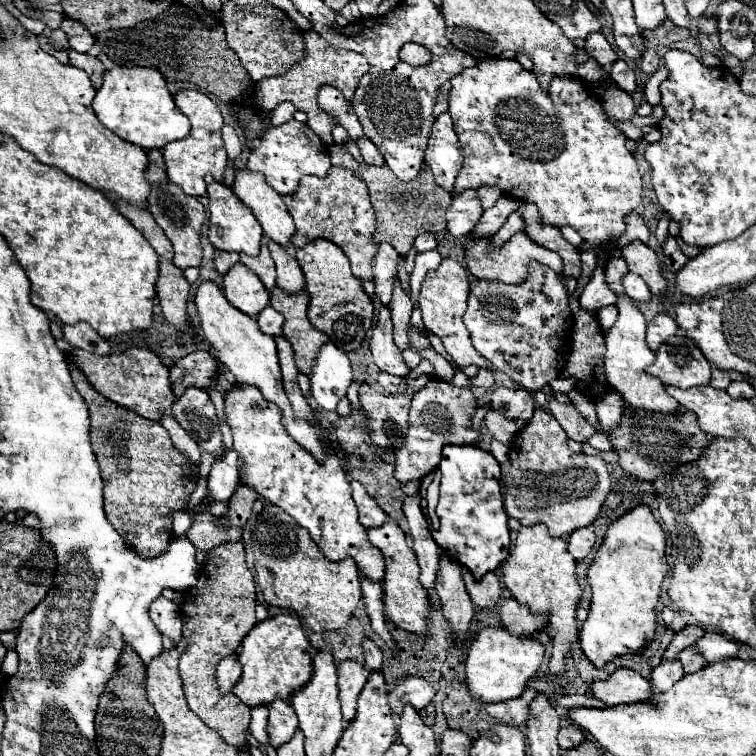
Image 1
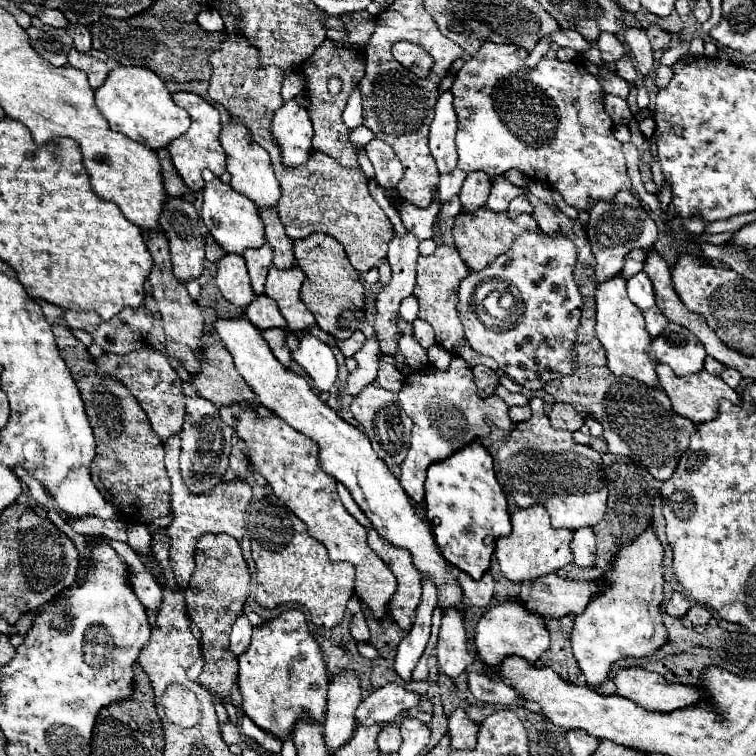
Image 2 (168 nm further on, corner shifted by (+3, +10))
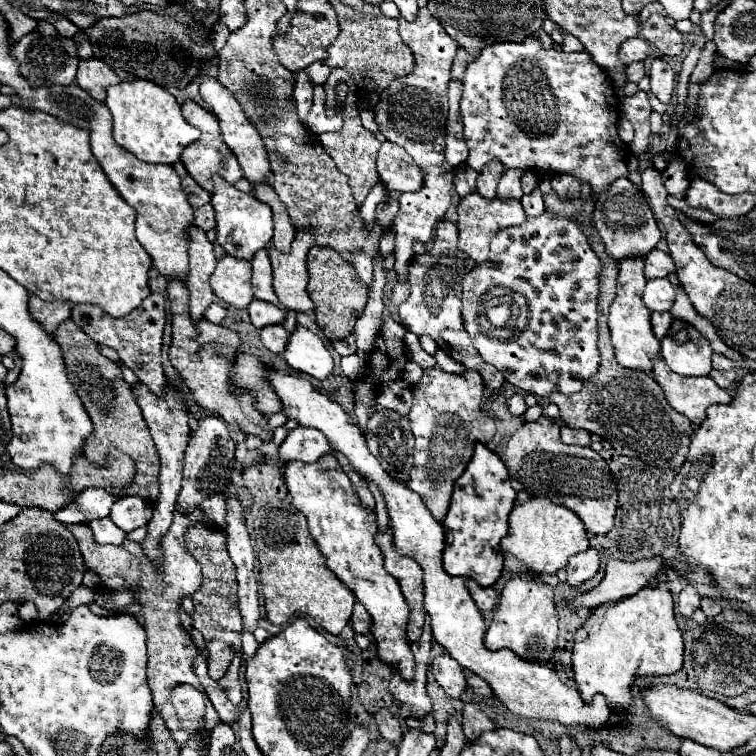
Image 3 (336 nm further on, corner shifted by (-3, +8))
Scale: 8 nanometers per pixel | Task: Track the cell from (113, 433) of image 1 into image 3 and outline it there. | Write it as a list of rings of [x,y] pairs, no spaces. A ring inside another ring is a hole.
[[[71,318],[59,324],[53,338],[63,352],[67,376],[69,376],[71,384],[75,386],[75,390],[93,422],[93,432],[83,442],[83,454],[93,464],[103,464],[111,448],[119,448],[121,452],[131,456],[135,460],[137,474],[135,474],[135,482],[131,484],[129,490],[125,490],[125,494],[141,496],[153,506],[157,500],[157,494],[159,494],[159,484],[157,484],[159,454],[149,436],[149,428],[143,420],[141,408],[135,402],[135,394],[129,388],[129,384],[123,380],[121,368],[115,362],[111,362],[109,358],[105,358],[99,352],[97,342],[91,340]]]

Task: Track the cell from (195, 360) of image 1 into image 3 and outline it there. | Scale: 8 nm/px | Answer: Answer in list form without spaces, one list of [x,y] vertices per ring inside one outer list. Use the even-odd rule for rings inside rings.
[[[239,354],[235,360],[235,370],[231,374],[231,380],[235,380],[239,386],[251,390],[257,396],[257,406],[265,414],[275,414],[283,410],[283,404],[279,396],[275,394],[273,386],[269,384],[267,364],[251,354]]]

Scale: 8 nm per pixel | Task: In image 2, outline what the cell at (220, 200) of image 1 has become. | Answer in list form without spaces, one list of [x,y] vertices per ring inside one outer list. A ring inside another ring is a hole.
[[[209,170],[203,172],[205,180],[205,200],[203,200],[203,222],[209,230],[209,234],[215,238],[215,242],[225,250],[225,252],[235,252],[243,254],[245,248],[259,248],[265,244],[263,228],[261,228],[261,218],[257,212],[257,206],[247,198],[235,192],[229,184],[223,184],[217,176],[213,176]]]

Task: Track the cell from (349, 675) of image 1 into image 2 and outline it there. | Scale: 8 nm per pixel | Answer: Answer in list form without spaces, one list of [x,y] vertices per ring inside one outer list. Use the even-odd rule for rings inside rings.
[[[341,670],[329,682],[329,698],[325,712],[325,742],[333,754],[355,732],[355,710],[361,704],[361,684],[353,670]]]

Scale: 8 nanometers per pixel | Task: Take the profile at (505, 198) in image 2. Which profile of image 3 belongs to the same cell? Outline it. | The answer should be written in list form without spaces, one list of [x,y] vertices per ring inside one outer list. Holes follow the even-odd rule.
[[[505,170],[499,180],[499,186],[497,186],[497,196],[519,200],[523,196],[521,176],[523,176],[523,170]]]

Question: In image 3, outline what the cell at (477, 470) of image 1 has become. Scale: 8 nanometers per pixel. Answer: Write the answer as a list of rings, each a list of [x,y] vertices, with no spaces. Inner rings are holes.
[[[475,444],[475,454],[465,472],[455,482],[455,492],[445,528],[453,532],[453,542],[445,546],[443,566],[449,576],[473,578],[481,586],[493,586],[503,570],[501,538],[507,534],[507,518],[515,506],[517,492],[511,486],[509,472],[501,458],[485,444]]]

